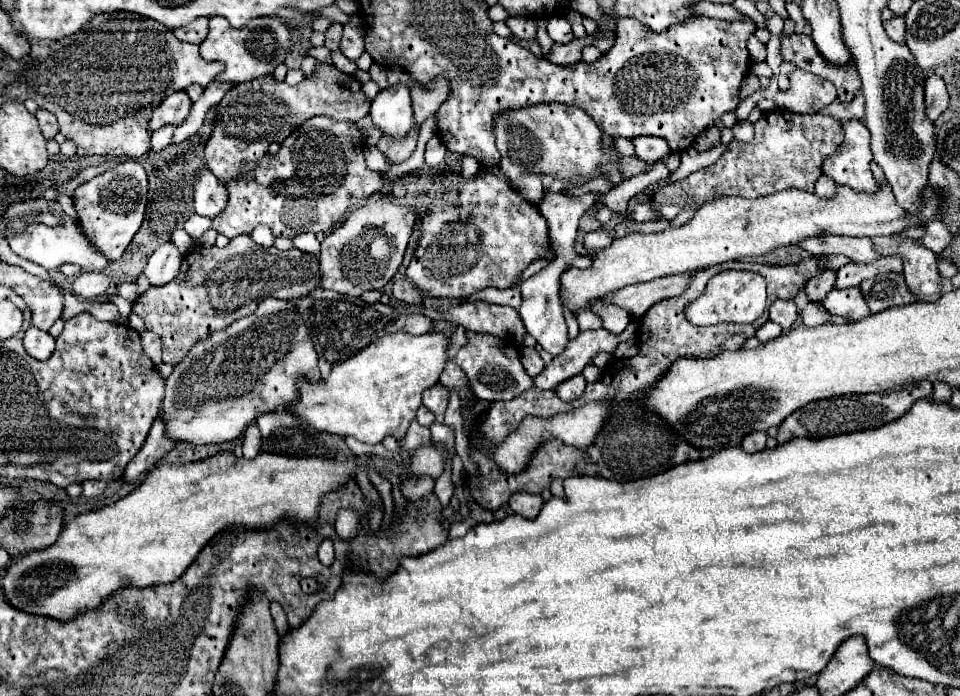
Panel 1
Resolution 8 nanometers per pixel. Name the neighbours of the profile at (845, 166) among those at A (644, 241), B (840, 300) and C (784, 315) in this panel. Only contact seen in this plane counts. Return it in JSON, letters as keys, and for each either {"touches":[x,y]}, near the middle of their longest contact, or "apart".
{"A":{"touches":[857,188]},"B":"apart","C":"apart"}

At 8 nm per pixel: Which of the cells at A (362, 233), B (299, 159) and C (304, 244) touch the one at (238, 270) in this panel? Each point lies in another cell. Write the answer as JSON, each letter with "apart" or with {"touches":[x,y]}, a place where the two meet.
{"A":{"touches":[319,271]},"B":{"touches":[240,234]},"C":{"touches":[305,252]}}

